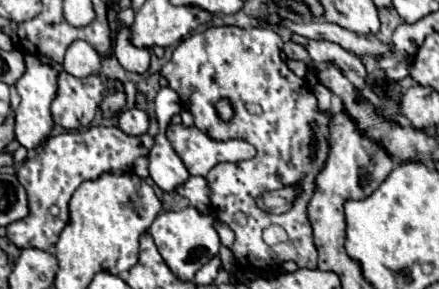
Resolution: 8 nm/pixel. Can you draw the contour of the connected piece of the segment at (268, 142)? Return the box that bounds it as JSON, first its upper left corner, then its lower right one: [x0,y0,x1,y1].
[160,25,330,271]

